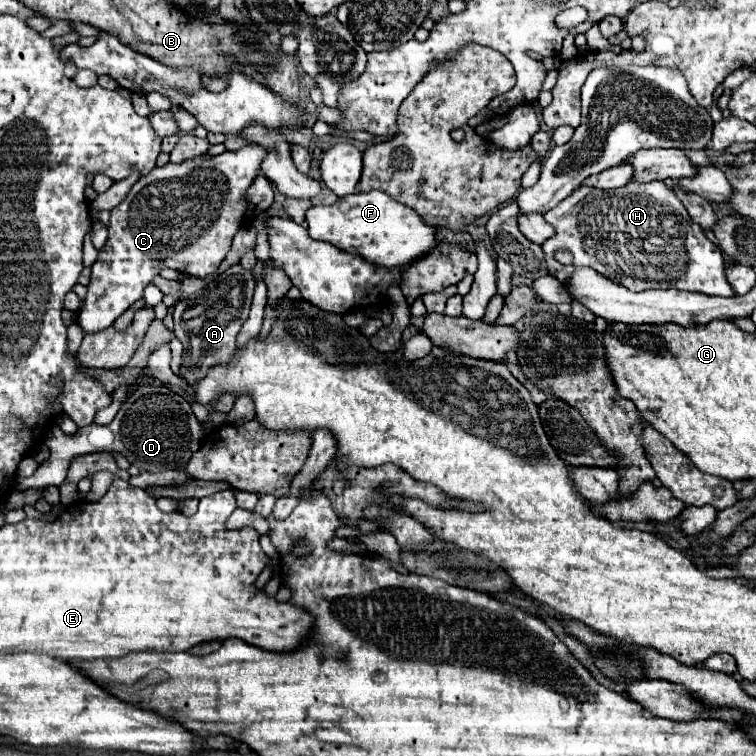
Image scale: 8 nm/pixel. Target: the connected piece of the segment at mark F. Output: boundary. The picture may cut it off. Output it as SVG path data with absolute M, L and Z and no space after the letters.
M380 190L358 192L338 198L334 204L312 206L306 212L308 232L314 240L324 240L336 248L352 254L360 254L378 266L394 268L408 266L418 256L426 254L436 242L436 228L430 228L416 210L404 206Z

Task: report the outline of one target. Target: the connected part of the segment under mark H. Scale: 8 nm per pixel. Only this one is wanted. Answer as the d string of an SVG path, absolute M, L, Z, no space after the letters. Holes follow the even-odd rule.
M630 182L628 186L616 190L580 186L562 204L548 210L544 218L556 228L556 236L542 244L548 272L562 284L568 284L576 268L594 268L602 276L610 278L612 282L618 282L632 292L652 288L676 288L708 296L734 296L734 290L724 274L724 258L720 248L704 236L704 230L694 224L682 202L664 182ZM556 250L572 252L572 264L562 266L554 258Z

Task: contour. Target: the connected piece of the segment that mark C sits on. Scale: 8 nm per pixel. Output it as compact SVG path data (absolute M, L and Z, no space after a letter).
M246 144L244 148L240 148L240 150L236 150L236 152L224 152L224 154L220 154L220 156L208 156L208 154L196 156L196 158L190 158L190 160L186 160L186 162L182 162L182 164L166 164L164 168L154 168L154 170L150 170L150 174L142 176L142 178L132 186L132 190L128 192L128 196L112 210L112 222L110 222L110 226L108 226L108 240L106 240L104 248L98 252L98 260L92 264L92 280L90 280L90 284L88 284L88 294L86 294L86 298L84 298L84 308L80 308L80 312L78 312L78 316L76 316L78 324L82 326L82 330L84 330L84 332L100 332L100 330L104 330L104 328L110 328L112 322L114 322L124 310L128 310L136 300L142 298L144 288L158 276L158 272L160 272L162 268L172 268L172 270L178 270L178 272L184 272L184 274L190 274L190 276L198 276L198 278L204 278L206 274L216 272L218 266L220 266L220 262L226 258L226 254L228 254L228 250L230 250L230 244L232 244L234 234L236 234L236 232L244 226L244 222L246 222L246 212L250 210L250 202L248 202L248 198L246 198L246 192L248 192L250 184L254 182L254 178L260 174L260 164L262 164L264 158L266 158L266 150L264 150L262 146L258 146L258 144Z

